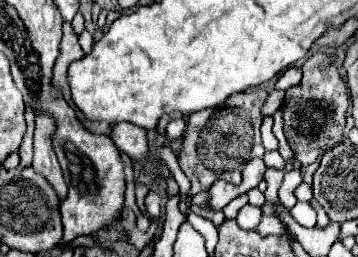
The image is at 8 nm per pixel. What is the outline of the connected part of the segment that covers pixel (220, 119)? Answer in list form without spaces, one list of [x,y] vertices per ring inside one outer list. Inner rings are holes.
[[[255,91],[253,95],[231,95],[223,105],[207,107],[191,113],[187,121],[187,131],[183,137],[183,151],[179,165],[191,179],[193,187],[189,195],[207,189],[217,179],[225,179],[233,185],[241,183],[241,171],[253,157],[263,157],[265,149],[261,145],[261,109],[267,101],[267,91]]]

